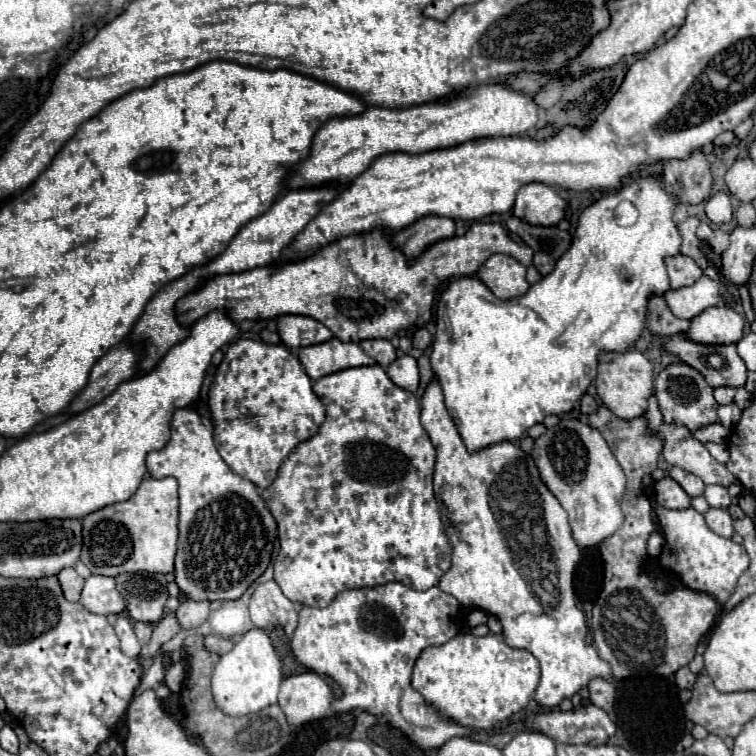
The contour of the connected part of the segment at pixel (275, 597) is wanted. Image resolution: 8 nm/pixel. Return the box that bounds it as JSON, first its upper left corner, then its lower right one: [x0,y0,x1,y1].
[250,581,298,637]

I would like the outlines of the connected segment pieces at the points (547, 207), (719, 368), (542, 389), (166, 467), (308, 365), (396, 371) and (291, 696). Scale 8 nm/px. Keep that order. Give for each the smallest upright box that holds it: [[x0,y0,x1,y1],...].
[[512,183,566,227],[664,333,748,387],[430,177,680,453],[146,409,278,601],[298,337,374,381],[386,355,418,393],[278,671,332,727]]

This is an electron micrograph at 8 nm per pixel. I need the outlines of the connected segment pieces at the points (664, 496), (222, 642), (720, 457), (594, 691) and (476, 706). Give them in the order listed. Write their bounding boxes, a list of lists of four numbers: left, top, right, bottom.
[[656,477,690,509],[204,635,234,655],[706,443,730,463],[588,679,616,713],[412,633,540,729]]

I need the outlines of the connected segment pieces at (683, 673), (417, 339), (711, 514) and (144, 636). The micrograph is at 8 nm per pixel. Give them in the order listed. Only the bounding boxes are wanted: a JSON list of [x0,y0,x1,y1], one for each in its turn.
[[676,667,696,689],[412,327,432,349],[704,509,734,537],[134,621,152,645]]

